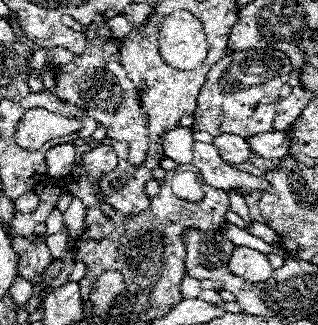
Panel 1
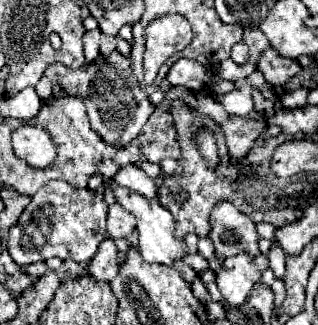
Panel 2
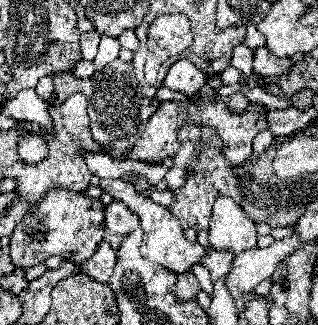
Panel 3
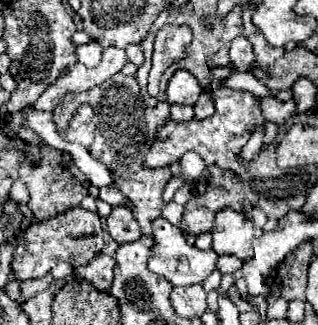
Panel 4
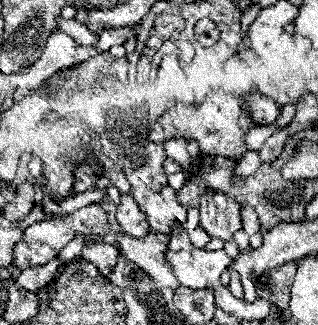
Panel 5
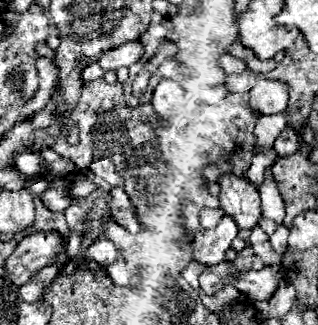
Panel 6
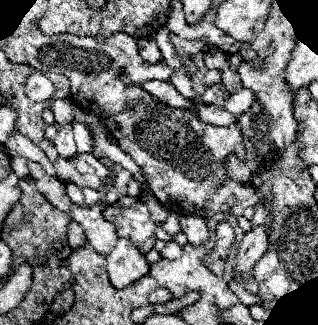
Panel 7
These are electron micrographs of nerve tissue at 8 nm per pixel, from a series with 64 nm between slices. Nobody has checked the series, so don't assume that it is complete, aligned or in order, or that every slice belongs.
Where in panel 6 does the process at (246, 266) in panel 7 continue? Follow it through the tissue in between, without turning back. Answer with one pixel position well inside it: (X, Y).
(125, 56)

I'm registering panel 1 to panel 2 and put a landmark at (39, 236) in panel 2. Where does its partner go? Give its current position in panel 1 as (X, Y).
(265, 72)

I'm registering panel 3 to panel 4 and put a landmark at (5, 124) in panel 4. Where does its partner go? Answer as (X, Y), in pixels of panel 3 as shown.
(3, 114)

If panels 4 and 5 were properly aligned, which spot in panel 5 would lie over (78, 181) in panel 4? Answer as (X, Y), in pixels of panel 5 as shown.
(95, 169)

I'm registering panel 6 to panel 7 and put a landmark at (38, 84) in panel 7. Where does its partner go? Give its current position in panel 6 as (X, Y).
(210, 288)

